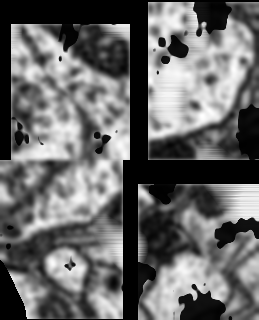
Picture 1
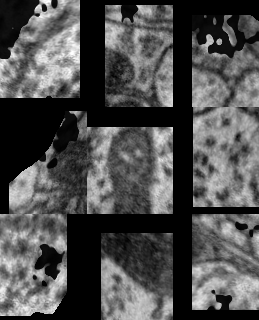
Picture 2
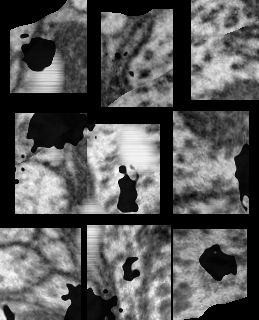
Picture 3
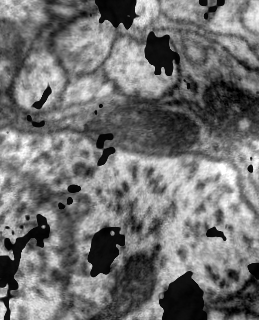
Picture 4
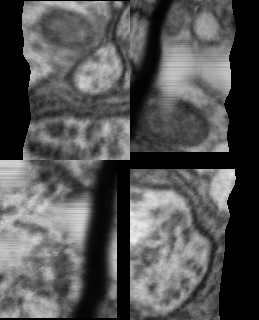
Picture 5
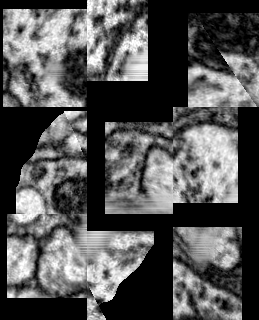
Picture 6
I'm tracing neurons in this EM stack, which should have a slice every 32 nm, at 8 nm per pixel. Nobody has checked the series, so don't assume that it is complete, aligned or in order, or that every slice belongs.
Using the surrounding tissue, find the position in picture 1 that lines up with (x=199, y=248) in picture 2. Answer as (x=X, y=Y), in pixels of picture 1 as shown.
(x=114, y=220)

